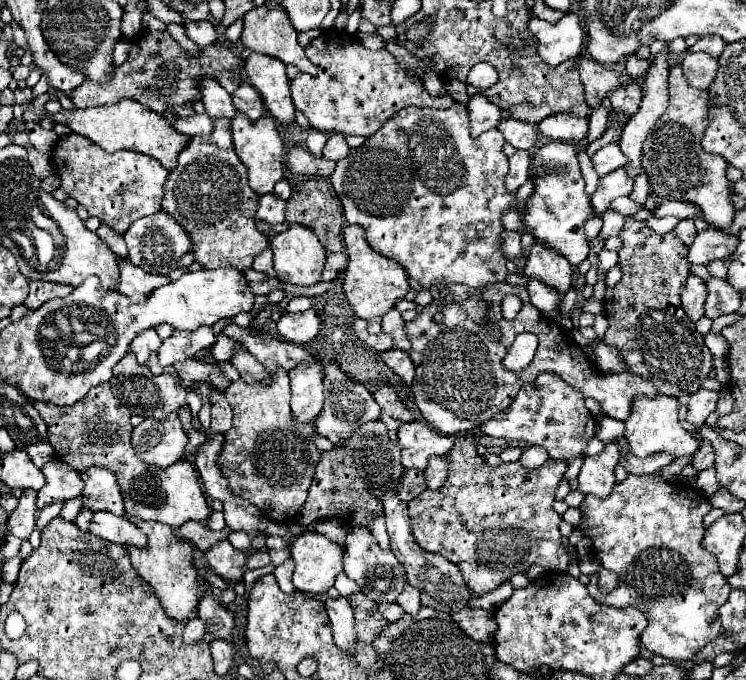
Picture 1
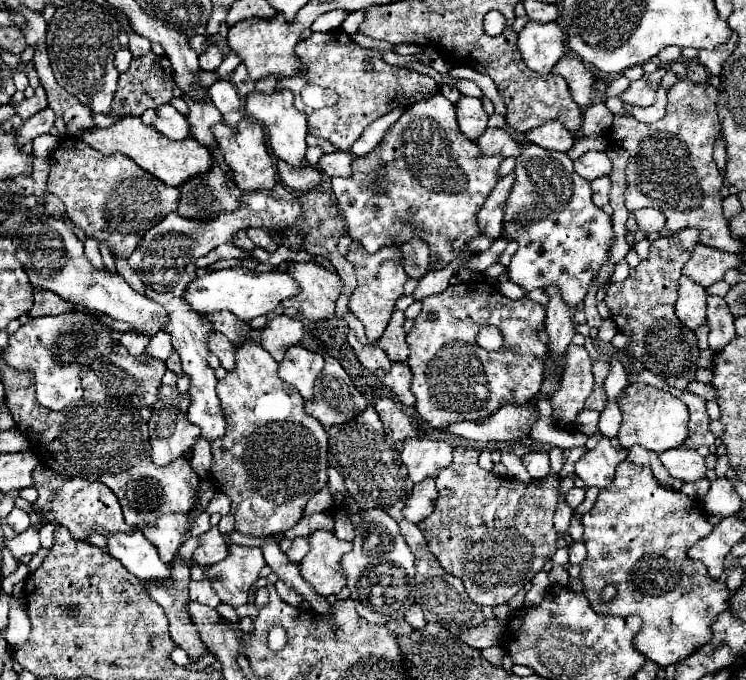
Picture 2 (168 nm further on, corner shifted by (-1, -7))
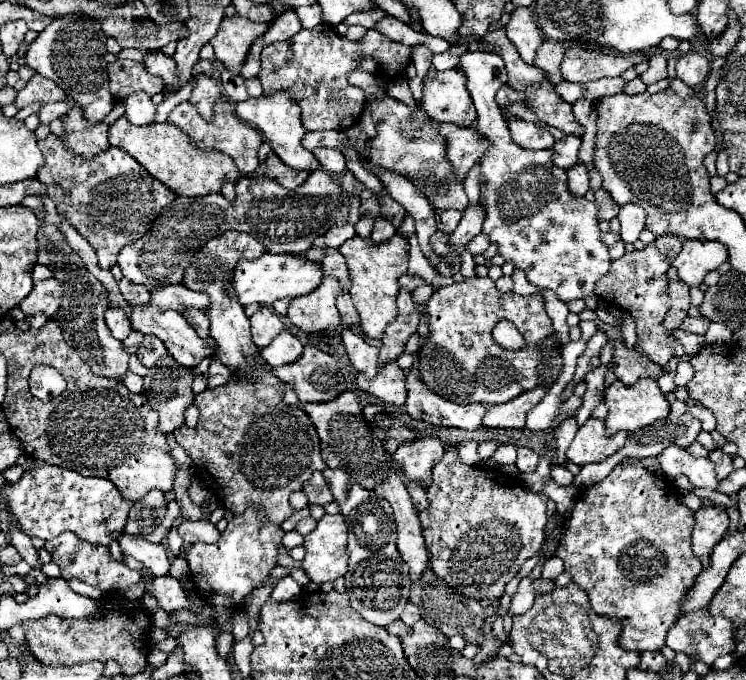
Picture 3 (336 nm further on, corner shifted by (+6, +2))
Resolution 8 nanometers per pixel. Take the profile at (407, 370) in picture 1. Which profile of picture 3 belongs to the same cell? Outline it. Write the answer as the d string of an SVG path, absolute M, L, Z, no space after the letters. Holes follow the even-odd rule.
M396 362L380 366L378 376L374 380L364 380L360 388L388 404L406 404L406 372L402 372L402 368Z

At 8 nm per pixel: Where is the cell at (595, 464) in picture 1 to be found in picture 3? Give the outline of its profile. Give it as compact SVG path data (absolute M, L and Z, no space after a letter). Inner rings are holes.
M588 418L588 422L574 436L566 456L570 462L584 466L590 462L602 462L620 450L628 440L626 432L618 432L616 436L606 436L604 424L596 418Z

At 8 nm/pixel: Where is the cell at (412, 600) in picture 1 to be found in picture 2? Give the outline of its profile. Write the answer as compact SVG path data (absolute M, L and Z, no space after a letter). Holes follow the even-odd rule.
M413 605L407 613L405 613L405 619L407 623L413 627L413 629L423 629L425 627L425 617L423 617L423 611L419 605Z

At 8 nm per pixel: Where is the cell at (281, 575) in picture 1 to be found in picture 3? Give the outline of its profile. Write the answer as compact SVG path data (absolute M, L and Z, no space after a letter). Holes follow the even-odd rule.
M284 576L278 580L278 584L272 590L272 598L274 600L292 600L302 592L300 584L292 578L292 576Z

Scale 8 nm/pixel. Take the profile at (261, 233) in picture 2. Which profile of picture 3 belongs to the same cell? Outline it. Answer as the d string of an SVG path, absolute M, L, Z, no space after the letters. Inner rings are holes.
M228 230L204 244L184 272L184 286L210 296L212 304L206 316L210 318L210 338L218 346L214 358L240 374L234 376L236 380L230 378L228 384L200 392L196 396L200 408L196 428L178 428L174 436L192 458L194 476L204 488L214 492L228 512L238 516L248 506L256 506L264 508L268 522L282 524L294 512L288 502L290 494L302 490L312 472L324 470L326 462L320 456L320 442L310 416L302 408L288 406L282 398L286 384L270 370L256 366L256 362L266 362L260 356L260 348L252 342L244 308L236 296L224 292L224 284L232 276L232 264L242 258L260 258L264 252L264 246L254 236Z

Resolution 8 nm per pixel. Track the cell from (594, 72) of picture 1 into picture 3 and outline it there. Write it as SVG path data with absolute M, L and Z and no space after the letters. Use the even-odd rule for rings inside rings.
M546 40L538 52L536 52L536 60L534 60L534 66L548 72L550 80L554 84L560 84L564 78L560 74L560 64L564 60L564 54L566 54L566 46L562 42L556 42L556 40Z

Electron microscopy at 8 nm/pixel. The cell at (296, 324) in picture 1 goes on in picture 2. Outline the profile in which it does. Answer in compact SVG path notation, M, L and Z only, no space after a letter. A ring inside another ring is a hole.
M277 315L259 333L263 333L263 349L271 353L275 361L281 361L287 347L297 345L303 339L303 323L299 319Z

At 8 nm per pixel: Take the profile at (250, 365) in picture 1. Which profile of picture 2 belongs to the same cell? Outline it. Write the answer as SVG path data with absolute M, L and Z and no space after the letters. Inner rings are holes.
M211 333L211 341L207 341L207 347L219 357L221 365L227 371L235 367L235 347L231 345L231 341L227 341L227 337L223 337L223 333Z

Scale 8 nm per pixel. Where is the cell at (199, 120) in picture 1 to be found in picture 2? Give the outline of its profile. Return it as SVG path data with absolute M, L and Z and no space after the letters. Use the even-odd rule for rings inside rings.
M161 105L157 109L157 119L151 123L159 133L163 133L169 139L181 141L189 137L189 123L187 117L183 117L173 105Z

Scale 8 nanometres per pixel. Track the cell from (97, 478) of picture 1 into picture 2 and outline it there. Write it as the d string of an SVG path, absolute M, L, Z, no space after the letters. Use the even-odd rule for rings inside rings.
M37 467L33 473L33 481L35 481L35 489L39 493L37 501L31 505L33 511L41 513L45 517L45 523L57 523L65 529L69 529L71 537L75 537L77 541L87 541L91 533L133 533L131 525L127 525L123 521L123 513L121 513L121 505L115 497L115 493L111 493L111 489L107 489L103 483L89 483L81 477L63 477L47 467Z

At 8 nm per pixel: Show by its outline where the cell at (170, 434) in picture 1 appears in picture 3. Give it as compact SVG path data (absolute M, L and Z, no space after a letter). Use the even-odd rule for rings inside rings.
M166 354L164 358L160 358L160 362L156 362L152 368L148 368L148 374L144 376L144 394L148 398L148 404L152 410L156 410L160 414L160 422L158 422L158 430L162 434L172 434L176 428L184 426L184 410L190 406L192 402L192 372L188 372L188 368L176 364L176 360L172 360L170 354Z

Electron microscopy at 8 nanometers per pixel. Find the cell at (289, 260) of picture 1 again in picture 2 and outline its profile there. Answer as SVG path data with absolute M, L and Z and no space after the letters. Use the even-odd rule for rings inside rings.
M293 263L287 271L301 287L297 297L285 299L283 307L295 307L307 321L325 321L335 315L335 301L341 295L343 281L337 273L319 263Z

